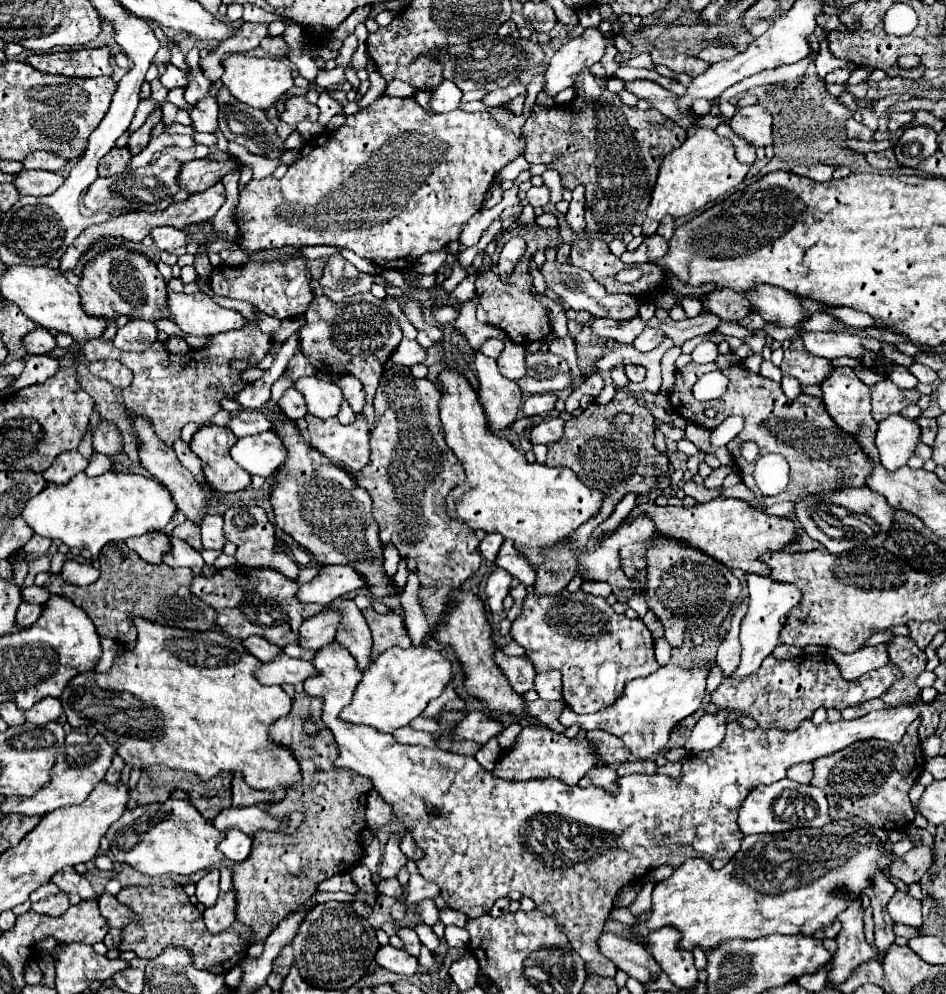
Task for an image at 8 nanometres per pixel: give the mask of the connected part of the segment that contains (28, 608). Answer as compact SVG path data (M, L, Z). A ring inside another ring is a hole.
M21 603L19 605L19 611L17 611L17 617L15 617L15 623L19 627L31 627L37 619L39 619L39 613L41 613L41 605L31 605L31 603Z

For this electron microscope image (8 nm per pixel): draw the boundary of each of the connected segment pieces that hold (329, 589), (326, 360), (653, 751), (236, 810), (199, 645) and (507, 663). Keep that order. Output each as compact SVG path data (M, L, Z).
M337 565L337 567L323 567L321 575L313 581L299 587L297 597L301 603L319 603L329 605L335 597L347 595L357 589L365 589L367 581L361 573L357 573L353 567Z
M371 293L353 295L341 303L315 297L305 313L305 325L301 329L301 353L311 361L319 373L327 375L355 375L365 391L367 403L371 403L377 383L383 375L387 359L403 339L399 321L389 313L385 299L377 299Z
M665 665L659 667L655 673L643 679L633 679L625 683L623 695L609 707L603 707L597 713L591 715L579 715L571 707L565 705L563 713L559 715L559 723L563 727L579 725L583 731L593 731L593 729L603 729L619 737L631 751L633 757L637 759L649 759L665 749L665 743L669 741L669 735L673 727L683 721L685 717L693 715L701 707L701 699L705 695L705 679L707 679L707 669L705 667L693 667L689 671L675 667L675 665Z
M229 807L213 819L213 825L219 831L239 829L247 835L251 835L259 829L269 829L269 831L283 829L283 821L269 817L269 813L263 807Z
M135 617L133 619L135 627L137 627L137 645L135 649L131 651L123 651L121 655L115 657L111 669L107 673L97 673L95 669L91 671L85 671L81 675L75 675L67 687L63 689L61 693L61 705L63 705L63 713L67 715L67 721L71 727L95 727L107 741L111 743L117 743L117 753L123 757L125 763L129 763L131 767L139 767L139 769L145 769L149 765L169 765L171 769L183 769L183 771L193 771L197 773L201 779L211 779L213 775L217 775L219 771L241 771L245 775L245 781L247 785L255 787L255 789L275 789L275 787L291 787L293 783L297 783L297 779L301 779L301 773L299 773L299 767L297 767L297 761L293 759L291 751L285 749L285 747L279 747L275 743L269 743L269 737L267 737L267 731L269 731L269 725L273 721L277 721L281 715L289 713L291 709L291 697L279 687L279 685L261 685L253 671L261 665L259 659L253 659L253 655L249 655L241 641L237 639L229 639L227 635L219 633L219 631L187 631L187 629L179 629L179 627L169 627L169 625L159 625L155 621L149 621L149 619L143 619L143 617Z
M497 651L495 653L495 663L501 665L505 677L509 679L509 683L515 687L517 693L527 693L529 689L535 687L535 667L533 663L521 655L521 657L509 657L509 655L503 655L503 651Z

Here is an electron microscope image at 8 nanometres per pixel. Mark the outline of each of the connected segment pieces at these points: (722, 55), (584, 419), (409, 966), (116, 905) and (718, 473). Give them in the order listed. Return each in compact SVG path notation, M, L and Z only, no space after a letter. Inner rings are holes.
M707 45L705 49L699 51L697 59L701 61L707 61L707 63L715 63L715 61L721 61L721 59L729 59L733 57L737 51L733 47L717 47L717 45Z
M617 389L617 395L613 397L611 403L599 405L591 403L581 417L571 417L565 423L565 433L561 441L549 445L547 453L547 465L549 467L569 467L575 471L575 475L591 489L597 489L603 493L603 505L595 513L591 521L581 525L577 531L573 531L569 541L573 543L579 551L585 549L589 535L593 533L595 527L599 527L617 507L617 503L627 495L649 495L653 485L667 475L669 467L669 455L655 451L655 429L653 429L653 415L649 413L647 407L641 407L637 399L623 389ZM627 409L631 415L631 423L625 427L613 427L613 417L621 411ZM659 467L659 475L653 475L653 471Z
M391 945L379 947L379 951L375 955L375 963L383 969L389 969L389 971L405 975L405 977L413 977L419 969L415 957L407 955L405 949L395 949Z
M101 893L101 901L99 901L99 909L101 909L101 915L105 915L107 923L109 923L109 937L105 937L105 945L107 949L113 949L113 947L119 947L119 941L121 941L121 931L127 923L131 923L135 919L135 915L115 899L115 895L111 893Z
M723 465L723 467L715 469L715 471L705 479L705 487L709 487L709 489L721 487L721 485L723 485L723 479L725 479L729 473L731 473L731 467L729 467L729 465Z

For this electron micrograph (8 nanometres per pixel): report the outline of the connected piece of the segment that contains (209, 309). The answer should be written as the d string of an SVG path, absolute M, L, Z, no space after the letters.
M169 291L171 319L189 335L217 335L233 329L243 329L247 319L233 309L219 307L211 297L197 291L193 295Z

